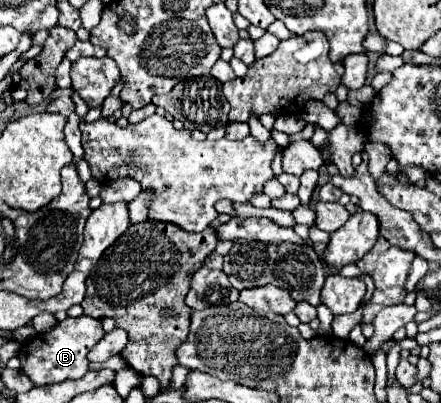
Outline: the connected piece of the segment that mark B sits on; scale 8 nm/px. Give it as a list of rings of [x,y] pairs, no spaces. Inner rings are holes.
[[[79,316],[79,318],[65,318],[59,322],[51,332],[37,334],[29,342],[22,344],[19,350],[21,370],[35,382],[35,386],[49,386],[65,380],[77,380],[83,378],[89,370],[87,352],[93,348],[97,340],[103,338],[101,320],[95,320],[91,316]]]

